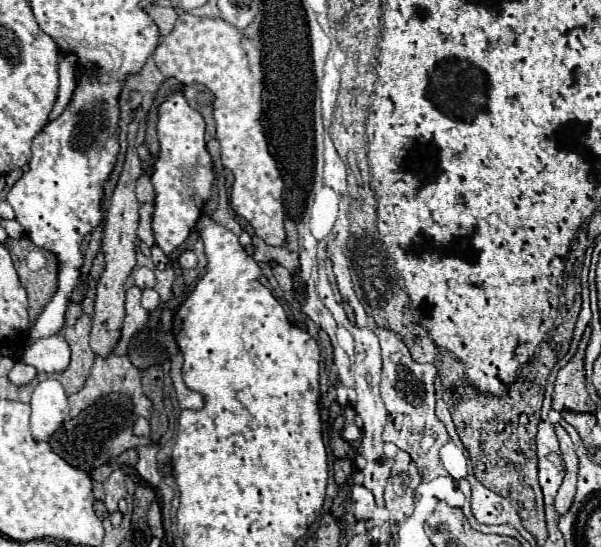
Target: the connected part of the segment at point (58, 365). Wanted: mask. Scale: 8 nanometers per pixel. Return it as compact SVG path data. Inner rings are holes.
M51 335L47 339L35 341L29 349L23 353L23 361L27 365L33 365L39 373L55 373L63 371L69 365L69 345L61 335Z

